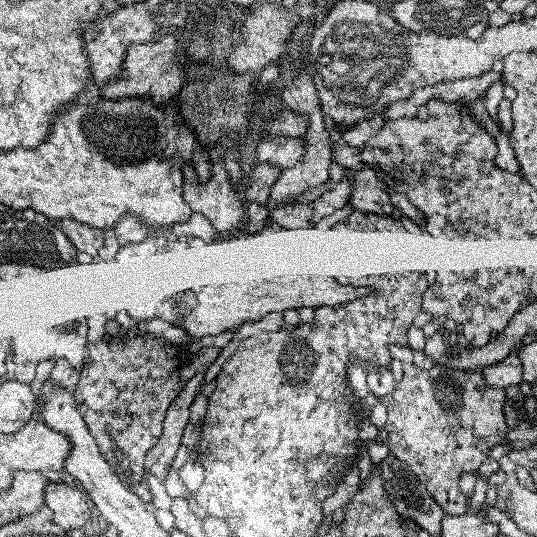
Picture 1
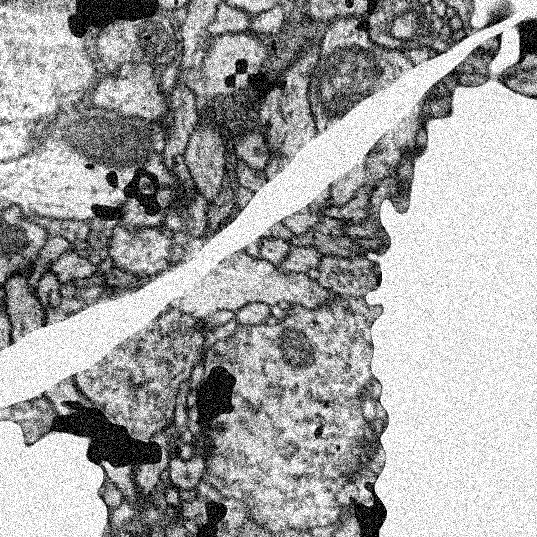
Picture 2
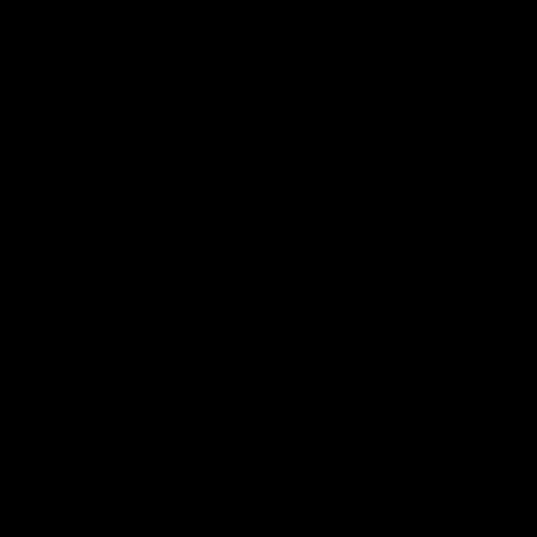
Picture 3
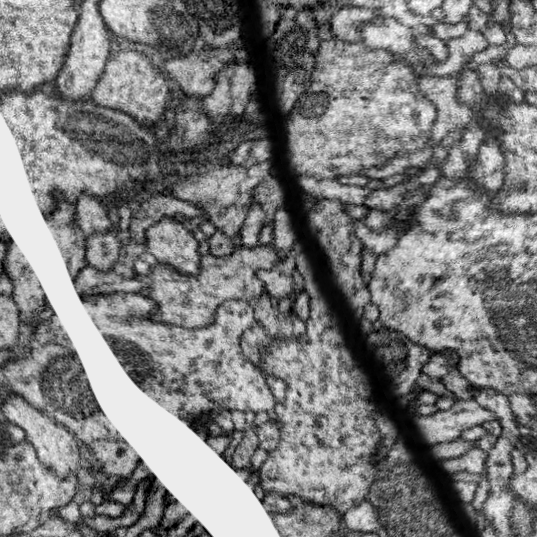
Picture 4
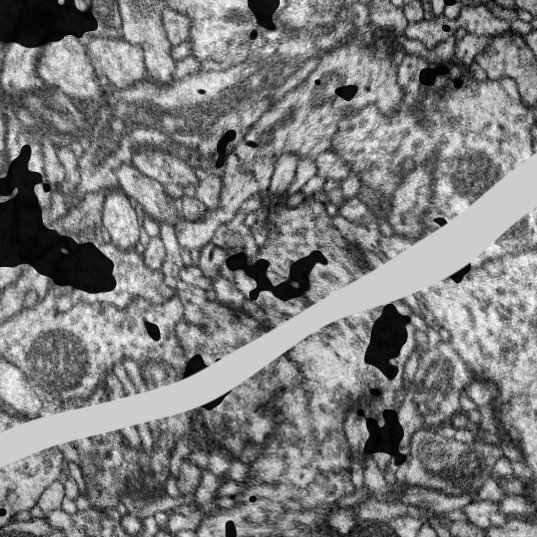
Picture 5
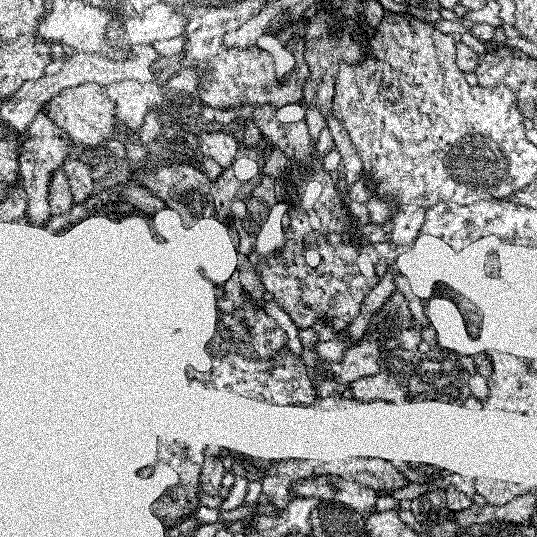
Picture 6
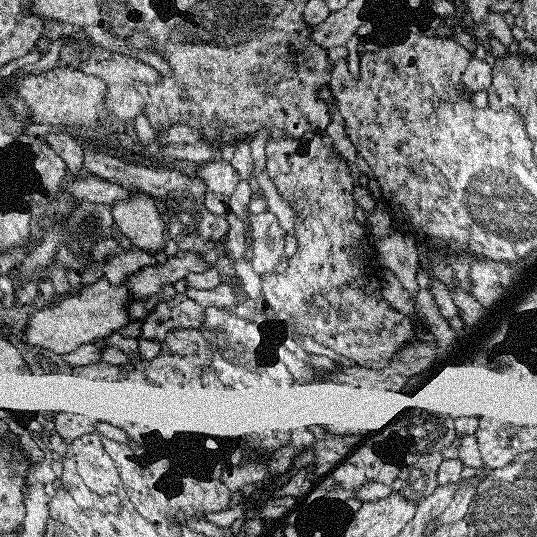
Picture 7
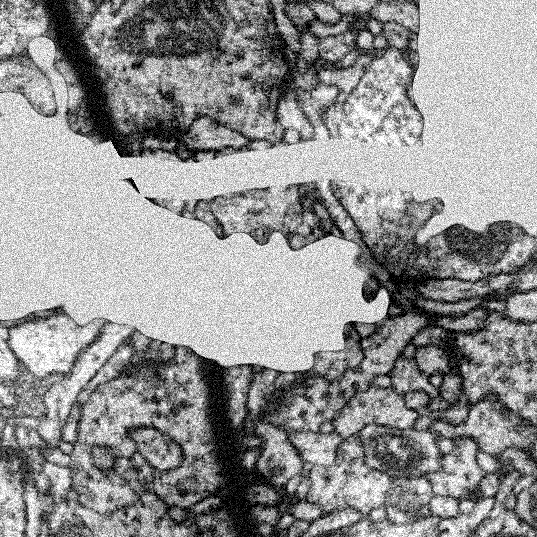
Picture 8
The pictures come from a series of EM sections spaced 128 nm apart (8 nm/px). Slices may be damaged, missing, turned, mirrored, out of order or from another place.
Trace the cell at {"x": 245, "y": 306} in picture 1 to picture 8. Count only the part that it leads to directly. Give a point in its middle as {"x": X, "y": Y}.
{"x": 47, "y": 346}

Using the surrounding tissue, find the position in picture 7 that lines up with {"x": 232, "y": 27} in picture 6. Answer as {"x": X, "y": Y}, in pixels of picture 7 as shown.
{"x": 250, "y": 56}

